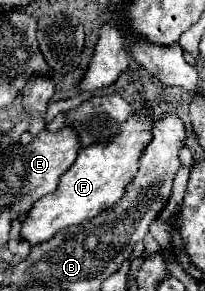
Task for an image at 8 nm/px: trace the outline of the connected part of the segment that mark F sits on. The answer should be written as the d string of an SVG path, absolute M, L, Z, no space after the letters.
M137 113L137 119L133 117L127 119L127 123L123 123L121 133L113 141L83 147L71 169L61 175L57 191L37 199L33 207L27 211L27 215L21 221L21 239L35 247L53 239L55 233L65 231L71 225L85 223L101 211L113 207L113 203L117 203L123 197L123 189L129 183L129 179L137 173L137 159L143 147L149 143L149 139L151 121Z

